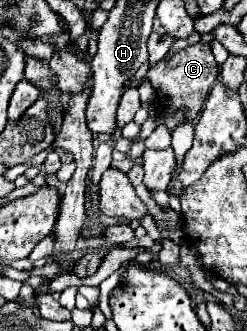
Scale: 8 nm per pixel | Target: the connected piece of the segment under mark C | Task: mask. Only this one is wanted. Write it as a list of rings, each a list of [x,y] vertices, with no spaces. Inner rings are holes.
[[[196,43],[196,45],[190,45],[190,47],[174,53],[170,59],[158,61],[156,65],[152,65],[152,69],[148,69],[148,73],[144,77],[152,83],[152,87],[162,89],[162,93],[166,95],[166,103],[160,107],[162,113],[174,111],[178,107],[186,107],[188,119],[194,119],[198,115],[198,111],[202,109],[212,85],[218,79],[218,65],[216,65],[210,45]]]

